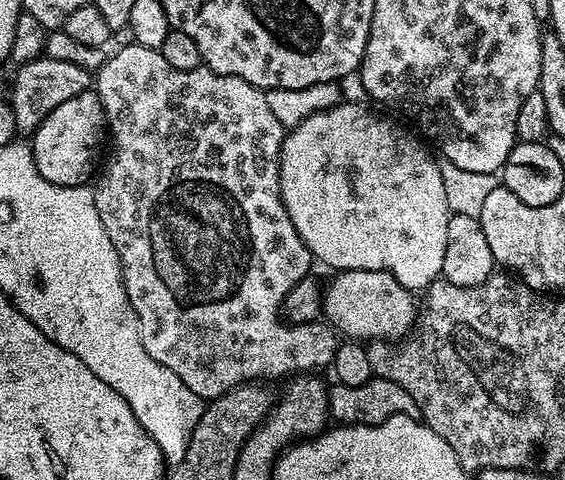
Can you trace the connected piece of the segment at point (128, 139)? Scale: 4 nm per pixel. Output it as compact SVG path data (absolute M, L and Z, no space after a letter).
M136 43L128 44L123 46L118 53L110 52L103 64L101 64L100 69L96 70L95 73L95 92L101 101L101 108L105 111L108 136L113 136L113 158L110 159L109 166L102 171L101 178L99 178L100 173L96 178L96 181L98 181L93 189L93 194L95 195L95 208L99 211L99 219L103 219L103 227L107 231L111 243L115 243L115 251L119 255L121 278L125 284L127 299L137 316L137 322L141 328L143 347L147 351L147 355L151 355L151 359L155 359L155 363L159 363L163 367L171 367L171 371L175 371L175 375L179 375L179 379L183 379L183 383L187 383L187 387L191 387L191 391L195 391L195 395L199 395L202 399L222 397L227 391L237 388L238 385L253 383L258 379L265 379L261 377L281 377L284 373L289 373L288 375L305 375L310 371L321 371L317 369L328 370L335 359L335 351L339 344L338 334L329 327L317 329L317 320L301 324L286 323L282 320L282 302L285 300L286 291L292 288L299 278L299 273L298 271L296 272L297 249L300 250L302 248L301 234L295 231L293 217L285 210L285 199L281 191L281 155L285 144L286 126L281 125L279 119L275 119L274 113L271 112L271 106L267 104L265 93L262 90L256 89L251 83L247 83L238 77L219 75L214 69L208 67L192 69L191 71L178 71L176 67L171 67L171 63L167 63L167 59L163 59L160 49L148 49Z

